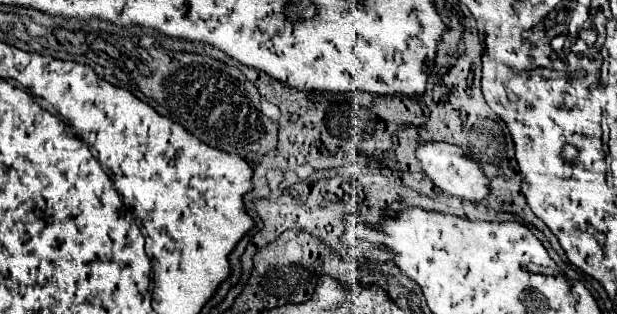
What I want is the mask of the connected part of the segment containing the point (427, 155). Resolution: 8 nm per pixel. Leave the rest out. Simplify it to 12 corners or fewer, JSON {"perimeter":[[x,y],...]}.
{"perimeter":[[419,146],[417,158],[449,196],[481,202],[485,172],[459,146]]}

